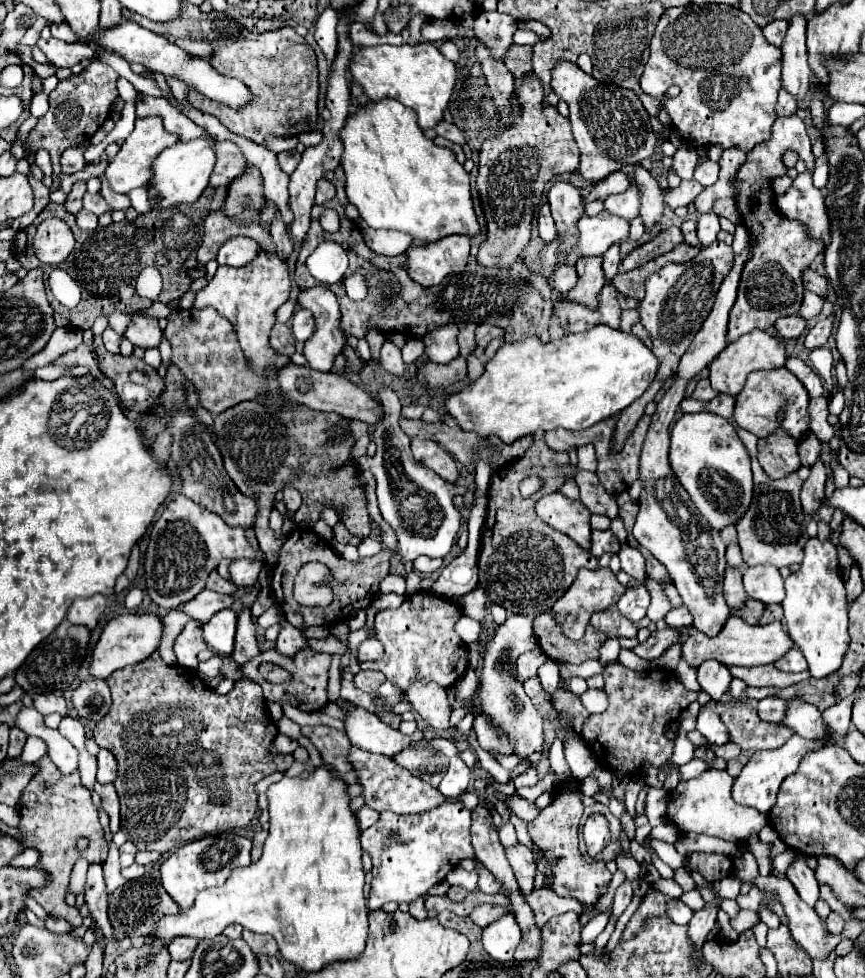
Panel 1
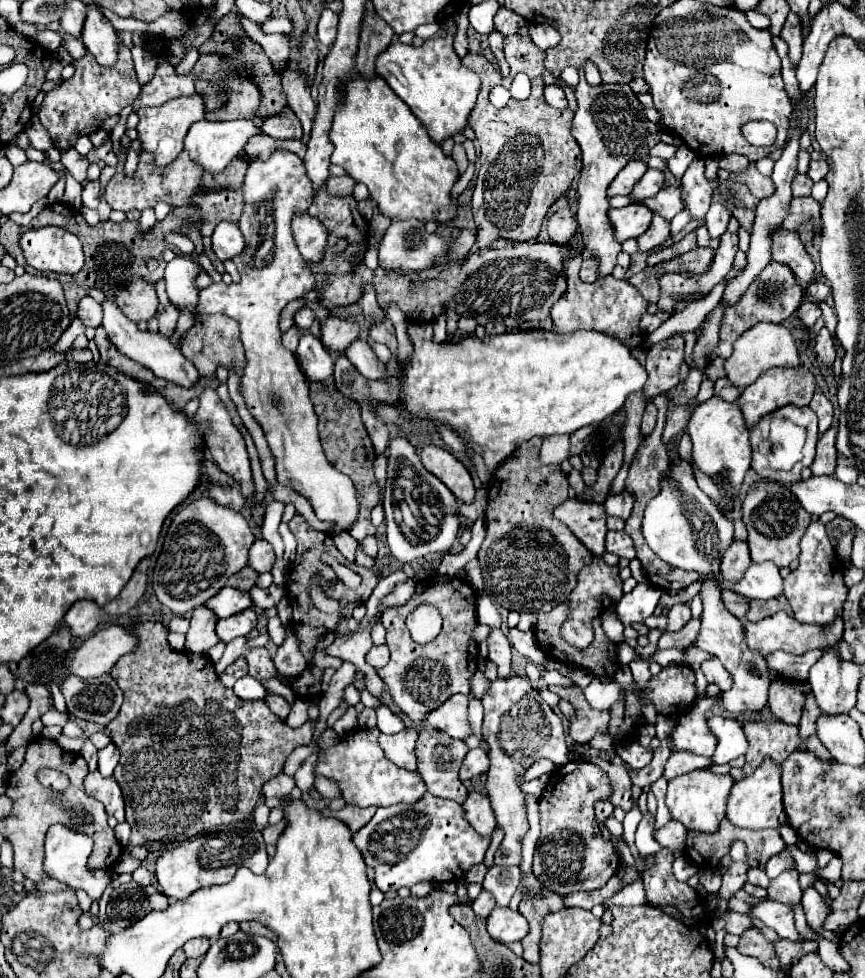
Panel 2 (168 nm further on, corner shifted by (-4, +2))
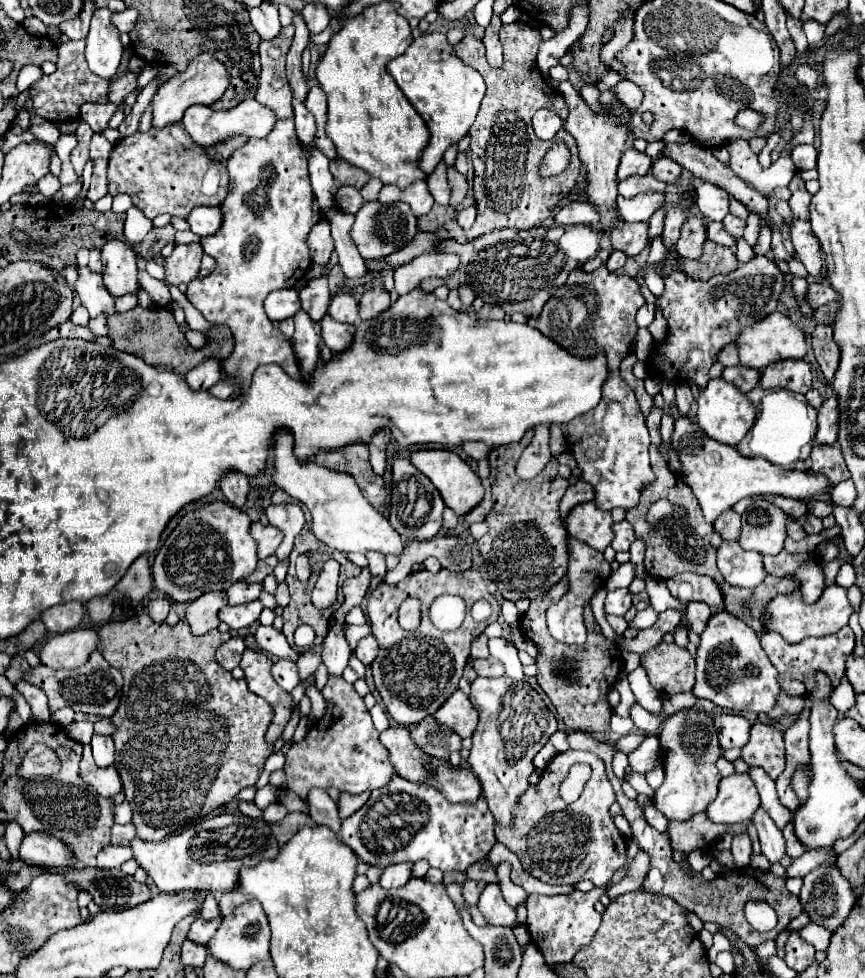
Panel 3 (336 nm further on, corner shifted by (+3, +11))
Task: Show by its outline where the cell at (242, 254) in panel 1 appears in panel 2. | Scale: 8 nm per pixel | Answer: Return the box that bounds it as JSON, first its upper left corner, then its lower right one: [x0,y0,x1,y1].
[212,223,244,261]

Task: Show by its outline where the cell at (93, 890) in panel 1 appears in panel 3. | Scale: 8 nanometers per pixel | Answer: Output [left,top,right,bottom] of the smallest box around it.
[19,832,75,868]

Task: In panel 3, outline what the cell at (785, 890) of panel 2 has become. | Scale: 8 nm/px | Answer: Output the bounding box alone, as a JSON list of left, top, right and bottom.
[751,806,785,864]

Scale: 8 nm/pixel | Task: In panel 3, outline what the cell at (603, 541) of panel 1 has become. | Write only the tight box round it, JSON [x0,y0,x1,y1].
[611,520,635,552]

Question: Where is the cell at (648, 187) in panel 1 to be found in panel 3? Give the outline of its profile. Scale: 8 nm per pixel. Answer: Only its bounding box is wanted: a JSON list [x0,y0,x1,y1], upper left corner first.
[611,222,647,256]

